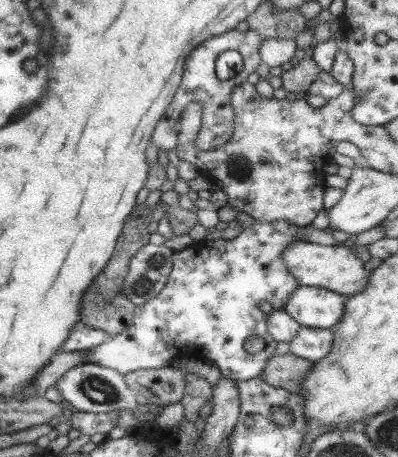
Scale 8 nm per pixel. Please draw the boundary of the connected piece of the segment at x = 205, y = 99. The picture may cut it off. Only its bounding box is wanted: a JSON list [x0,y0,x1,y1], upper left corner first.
[148,29,264,152]

